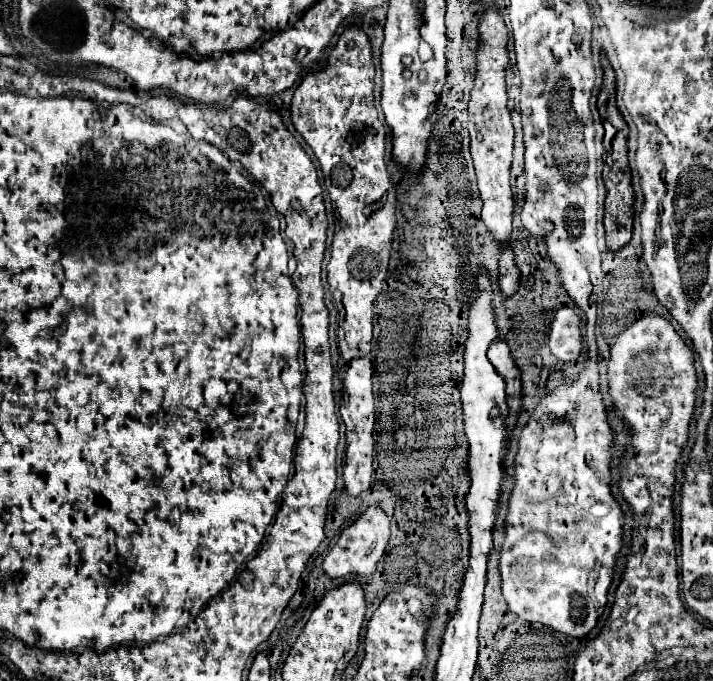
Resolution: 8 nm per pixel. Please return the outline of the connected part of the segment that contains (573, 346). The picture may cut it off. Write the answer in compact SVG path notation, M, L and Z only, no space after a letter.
M560 308L550 326L550 352L558 360L578 360L582 354L582 336L580 336L580 316L574 308Z

